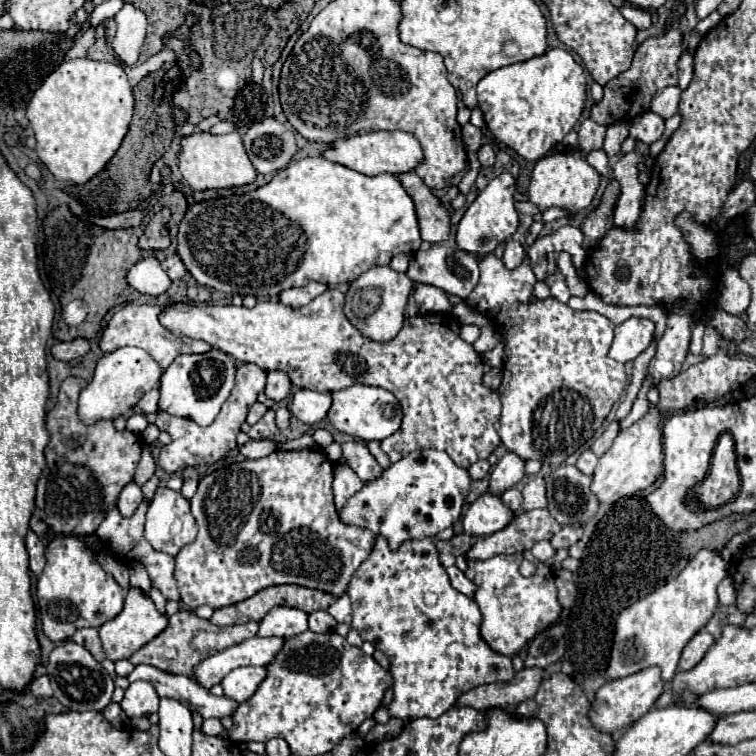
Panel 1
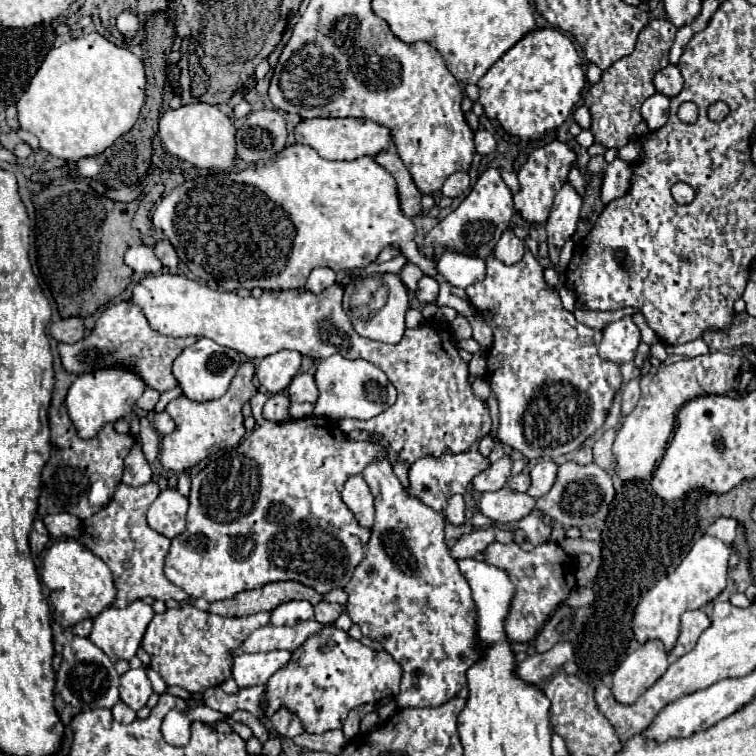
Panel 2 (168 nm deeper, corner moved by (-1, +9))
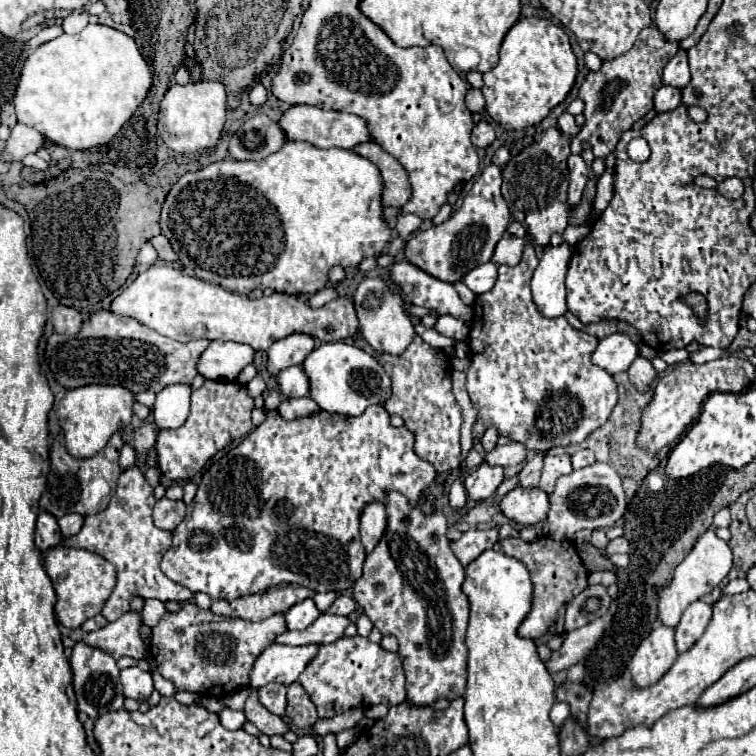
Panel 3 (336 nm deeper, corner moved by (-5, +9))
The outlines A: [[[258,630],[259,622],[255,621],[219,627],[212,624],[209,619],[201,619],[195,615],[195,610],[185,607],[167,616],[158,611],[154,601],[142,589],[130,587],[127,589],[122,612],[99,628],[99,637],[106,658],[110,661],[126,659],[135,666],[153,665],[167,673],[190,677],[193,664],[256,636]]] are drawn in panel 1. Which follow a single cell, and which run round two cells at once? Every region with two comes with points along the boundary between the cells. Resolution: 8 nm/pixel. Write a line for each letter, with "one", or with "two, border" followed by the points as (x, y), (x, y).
A: two, border (169, 616), (167, 625), (154, 638), (146, 642), (126, 659)

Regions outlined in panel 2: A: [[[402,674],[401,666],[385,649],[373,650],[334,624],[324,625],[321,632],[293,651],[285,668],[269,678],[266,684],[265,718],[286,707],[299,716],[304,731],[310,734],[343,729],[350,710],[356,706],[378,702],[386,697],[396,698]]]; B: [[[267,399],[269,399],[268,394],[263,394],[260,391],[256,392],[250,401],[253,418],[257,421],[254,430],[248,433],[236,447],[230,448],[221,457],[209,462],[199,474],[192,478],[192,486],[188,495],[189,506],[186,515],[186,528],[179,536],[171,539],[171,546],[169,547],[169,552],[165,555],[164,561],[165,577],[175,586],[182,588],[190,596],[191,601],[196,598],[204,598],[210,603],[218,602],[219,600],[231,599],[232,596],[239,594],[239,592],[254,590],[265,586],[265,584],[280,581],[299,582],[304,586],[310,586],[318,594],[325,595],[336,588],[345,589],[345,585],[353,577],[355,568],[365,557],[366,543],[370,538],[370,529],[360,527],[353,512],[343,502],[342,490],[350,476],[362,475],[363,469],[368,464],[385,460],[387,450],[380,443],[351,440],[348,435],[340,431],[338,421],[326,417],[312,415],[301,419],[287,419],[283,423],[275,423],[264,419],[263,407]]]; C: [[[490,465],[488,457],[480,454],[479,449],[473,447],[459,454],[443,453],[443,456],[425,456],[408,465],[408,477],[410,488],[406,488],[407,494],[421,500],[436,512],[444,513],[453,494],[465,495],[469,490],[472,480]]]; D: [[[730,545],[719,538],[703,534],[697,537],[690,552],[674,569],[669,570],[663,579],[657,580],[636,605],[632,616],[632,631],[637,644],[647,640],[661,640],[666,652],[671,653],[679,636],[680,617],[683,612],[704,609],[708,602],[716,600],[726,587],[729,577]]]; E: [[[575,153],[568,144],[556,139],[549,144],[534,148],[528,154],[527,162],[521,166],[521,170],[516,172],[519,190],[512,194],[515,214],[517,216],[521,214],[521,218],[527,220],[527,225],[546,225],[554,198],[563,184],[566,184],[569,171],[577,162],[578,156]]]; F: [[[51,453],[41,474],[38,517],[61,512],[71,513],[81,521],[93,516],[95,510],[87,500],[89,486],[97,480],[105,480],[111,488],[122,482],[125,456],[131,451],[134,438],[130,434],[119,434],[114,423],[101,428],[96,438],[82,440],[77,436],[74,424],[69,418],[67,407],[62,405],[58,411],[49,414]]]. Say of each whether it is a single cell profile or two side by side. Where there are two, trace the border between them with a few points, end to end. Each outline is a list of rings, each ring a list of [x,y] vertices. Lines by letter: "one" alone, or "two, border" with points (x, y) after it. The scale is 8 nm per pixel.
A: one
B: one
C: one
D: one
E: one
F: one

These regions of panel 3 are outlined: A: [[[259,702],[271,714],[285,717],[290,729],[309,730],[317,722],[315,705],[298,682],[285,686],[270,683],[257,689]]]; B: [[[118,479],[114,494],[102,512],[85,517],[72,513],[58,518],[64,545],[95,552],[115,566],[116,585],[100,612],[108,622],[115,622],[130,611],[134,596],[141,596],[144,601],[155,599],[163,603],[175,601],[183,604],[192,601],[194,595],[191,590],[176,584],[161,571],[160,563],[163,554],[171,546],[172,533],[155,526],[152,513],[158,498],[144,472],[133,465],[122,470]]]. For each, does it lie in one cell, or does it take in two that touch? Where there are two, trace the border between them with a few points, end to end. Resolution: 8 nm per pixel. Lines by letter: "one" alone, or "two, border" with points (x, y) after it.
A: two, border (286, 686), (286, 701), (284, 716)
B: two, border (84, 517), (78, 532), (63, 538)

